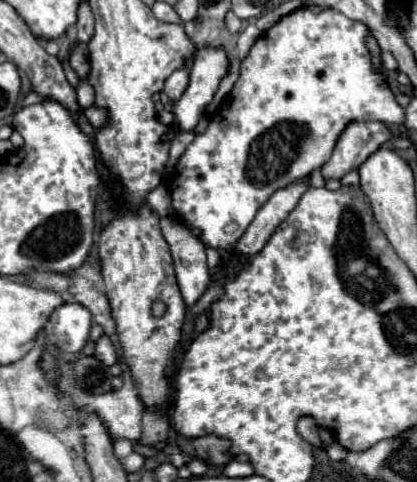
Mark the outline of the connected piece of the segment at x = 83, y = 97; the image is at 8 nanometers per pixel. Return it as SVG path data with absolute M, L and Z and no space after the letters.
M82 78L82 80L78 82L76 92L78 92L78 104L80 104L84 110L94 104L94 90L92 90L92 86L90 86L90 82L88 82L86 78Z

